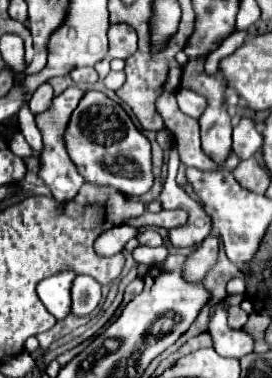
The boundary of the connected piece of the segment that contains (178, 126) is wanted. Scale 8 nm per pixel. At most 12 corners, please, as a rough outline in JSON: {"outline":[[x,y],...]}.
{"outline":[[175,93],[157,97],[165,129],[177,137],[183,165],[201,171],[231,169],[235,153],[215,165],[199,143],[199,123],[183,115]]}

